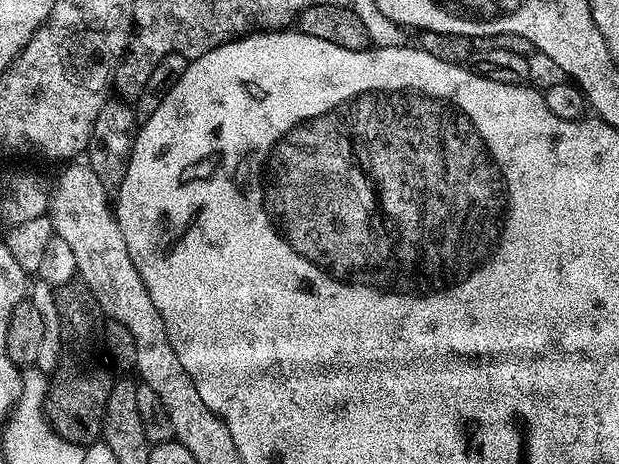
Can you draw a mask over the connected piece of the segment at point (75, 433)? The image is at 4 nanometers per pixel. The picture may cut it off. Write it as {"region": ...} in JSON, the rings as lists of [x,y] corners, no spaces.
{"region":[[[80,279],[56,286],[55,307],[58,308],[59,323],[62,327],[62,353],[60,364],[63,368],[52,374],[47,398],[47,417],[61,437],[74,443],[92,443],[101,437],[101,428],[107,407],[107,395],[111,395],[114,374],[107,368],[107,357],[103,352],[103,314],[93,292]]]}

